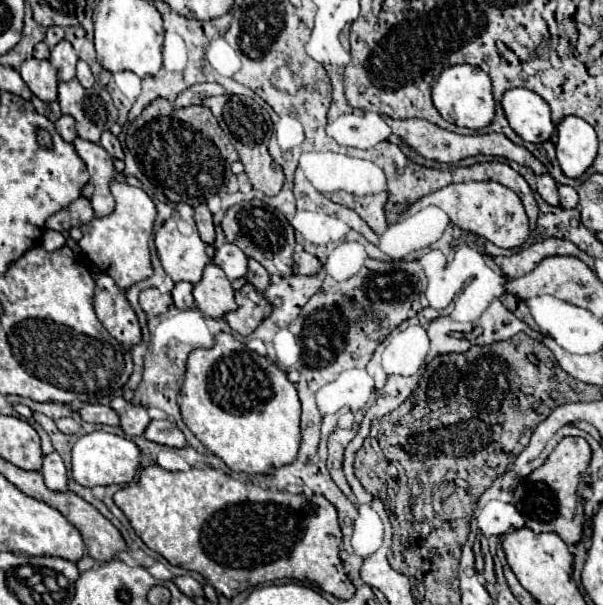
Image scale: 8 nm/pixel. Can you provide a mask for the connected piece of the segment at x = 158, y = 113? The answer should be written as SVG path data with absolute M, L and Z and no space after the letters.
M163 98L153 100L141 116L127 126L125 144L149 182L159 188L169 202L185 202L193 208L227 184L231 164L239 160L237 150L227 140L209 108L169 106L165 110Z

